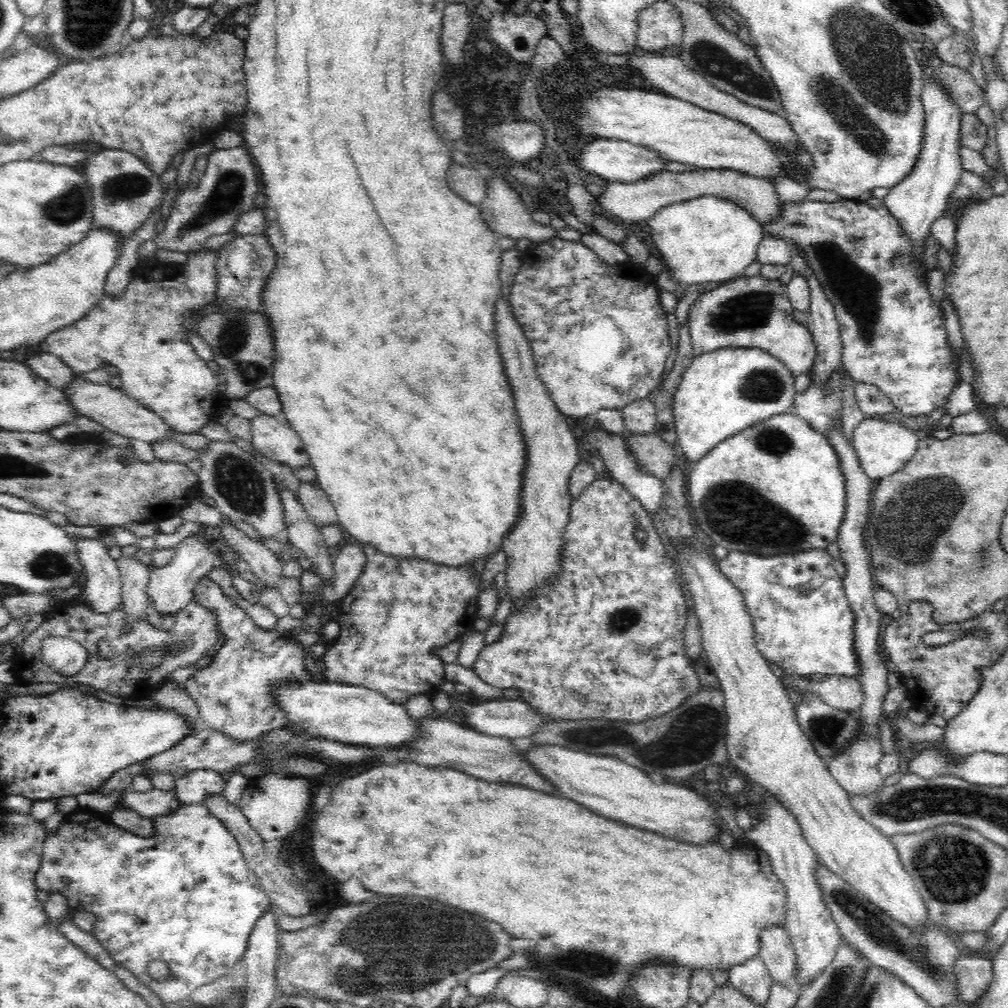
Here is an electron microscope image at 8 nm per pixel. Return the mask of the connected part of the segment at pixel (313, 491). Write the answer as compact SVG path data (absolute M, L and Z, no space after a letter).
M309 482L301 483L298 498L306 509L306 514L318 529L321 530L327 525L338 526L339 521L334 506L326 492L320 489L318 482L313 484Z

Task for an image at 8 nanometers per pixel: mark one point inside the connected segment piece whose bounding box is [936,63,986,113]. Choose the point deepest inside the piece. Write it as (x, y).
(968, 97)

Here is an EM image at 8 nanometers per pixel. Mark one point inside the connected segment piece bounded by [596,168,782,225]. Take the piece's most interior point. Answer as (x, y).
(626, 203)

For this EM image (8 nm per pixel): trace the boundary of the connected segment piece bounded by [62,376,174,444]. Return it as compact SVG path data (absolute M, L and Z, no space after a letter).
M76 376L73 381L62 390L67 396L69 403L73 406L75 413L87 416L99 422L104 428L118 433L119 435L144 440L153 444L156 441L172 439L171 426L168 426L164 419L140 404L137 400L130 398L121 389L112 388L110 385L94 384L82 376Z

